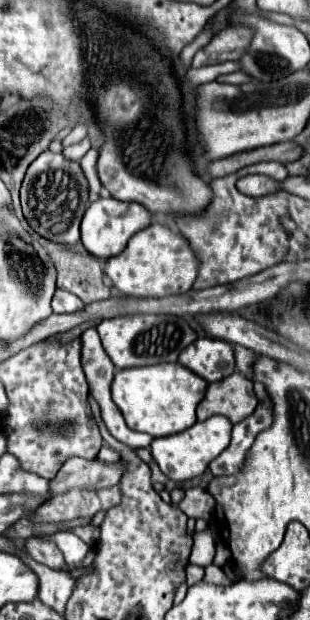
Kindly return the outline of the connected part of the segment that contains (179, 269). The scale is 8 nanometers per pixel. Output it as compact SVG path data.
M153 223L147 229L135 233L125 251L107 261L107 275L113 285L129 297L169 297L187 293L199 273L197 253L189 241L175 229Z

